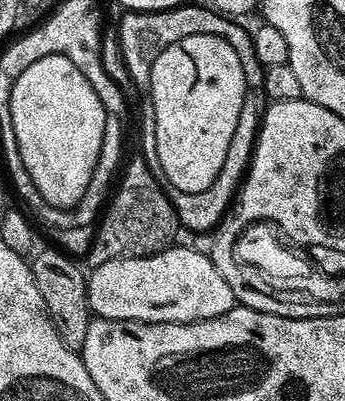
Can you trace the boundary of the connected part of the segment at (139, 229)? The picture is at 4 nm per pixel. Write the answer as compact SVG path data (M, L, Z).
M138 154L132 157L129 163L125 163L119 181L121 184L116 188L118 192L113 193L101 220L97 223L97 232L88 250L88 266L91 269L122 257L152 256L173 245L173 238L177 230L180 230L177 212L173 208L169 193L162 190L161 181L149 170L148 161L146 156Z

